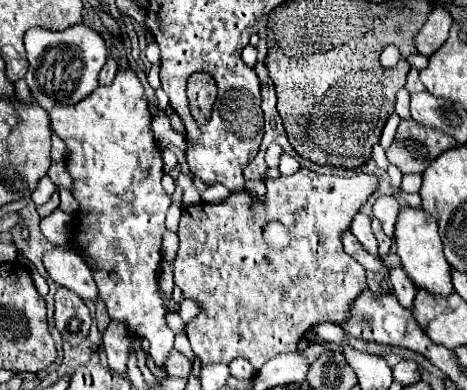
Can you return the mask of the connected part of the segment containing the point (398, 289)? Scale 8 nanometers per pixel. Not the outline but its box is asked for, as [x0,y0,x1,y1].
[390,268,416,308]

